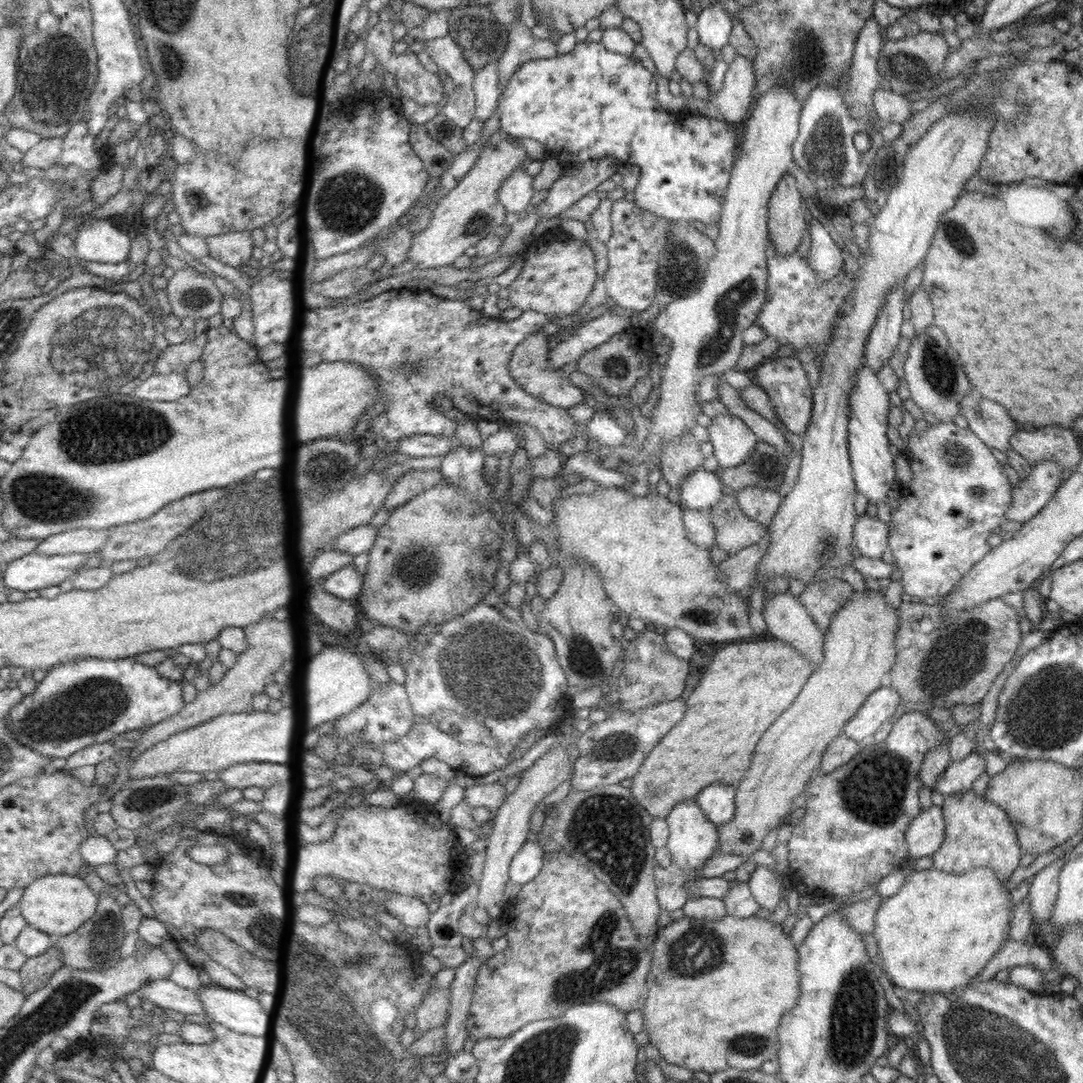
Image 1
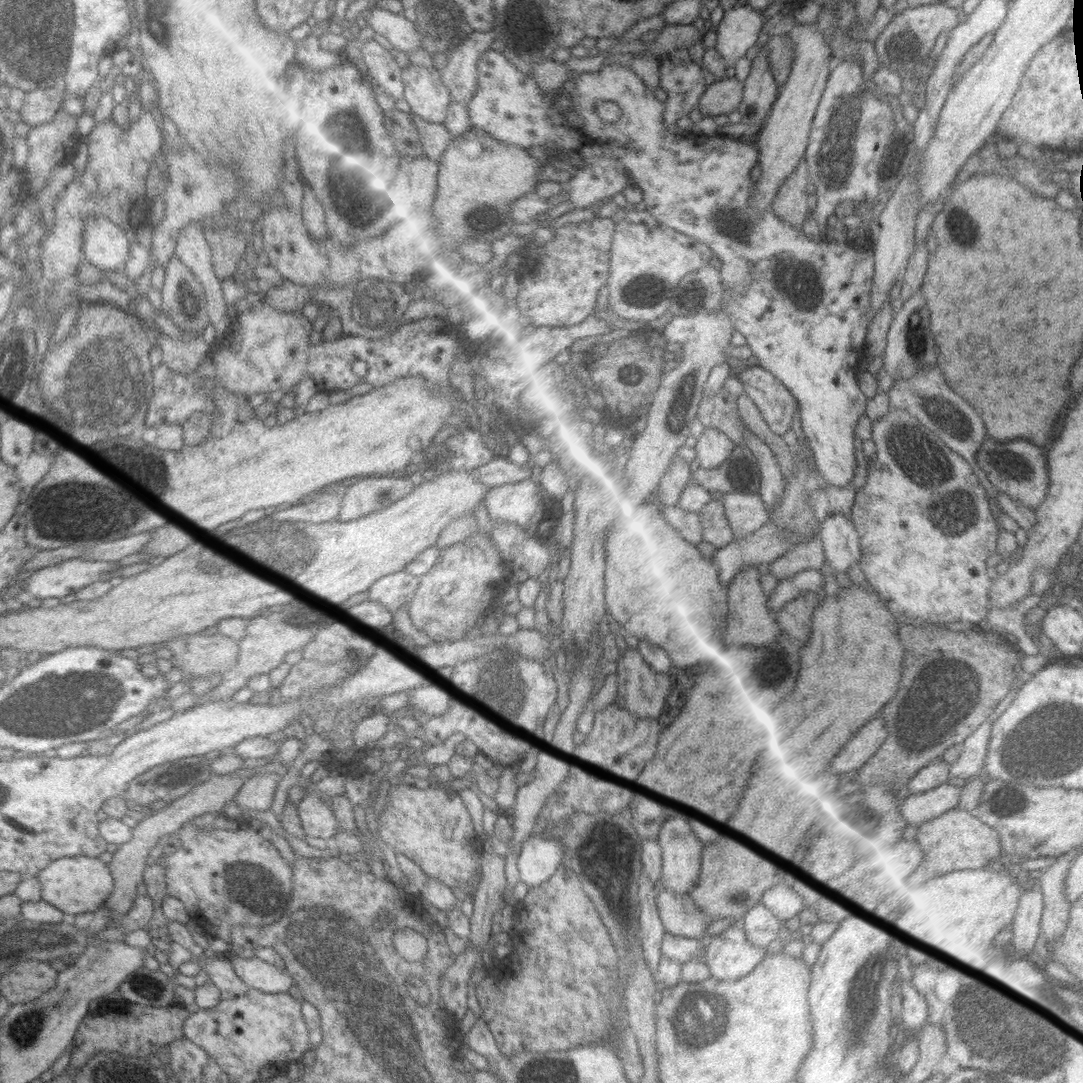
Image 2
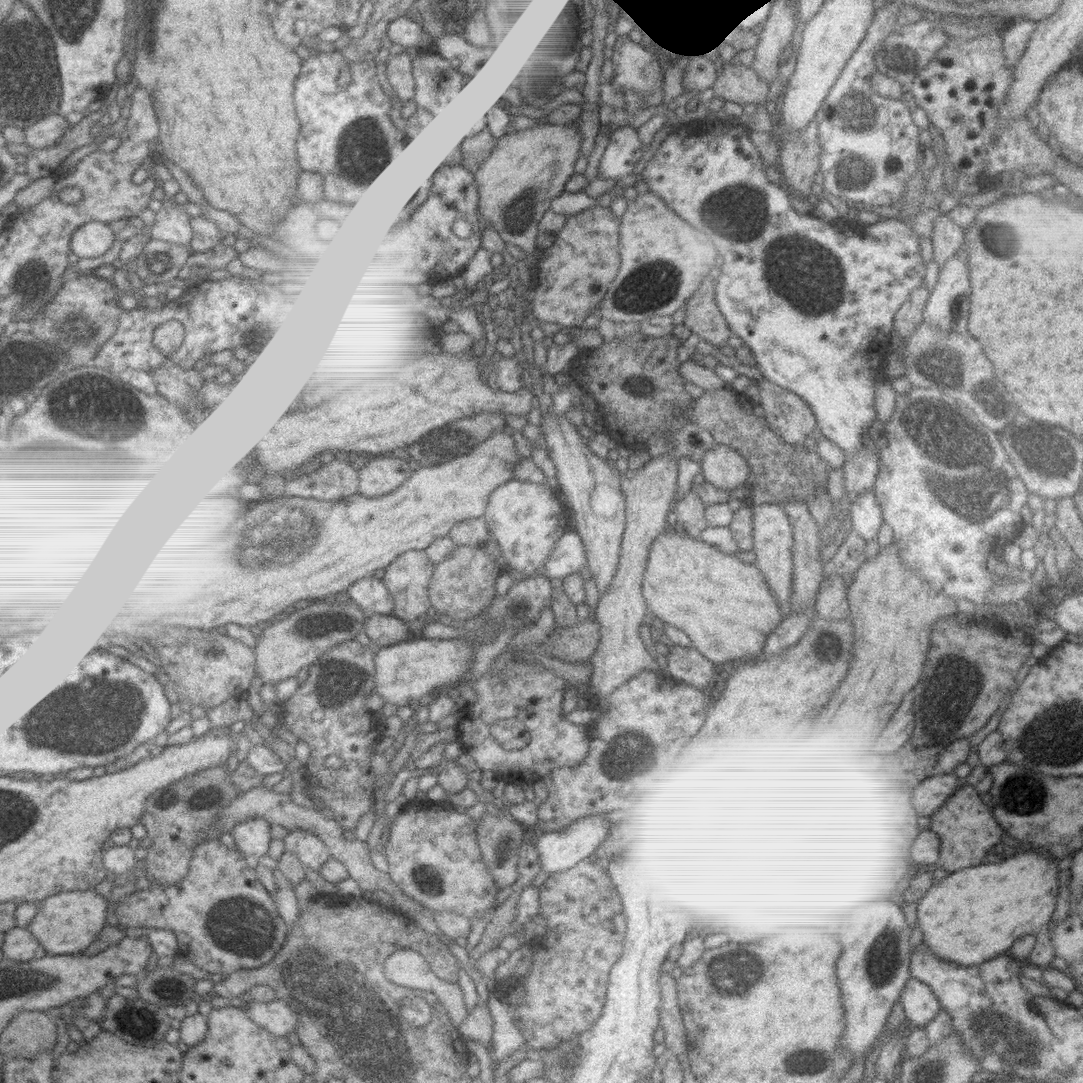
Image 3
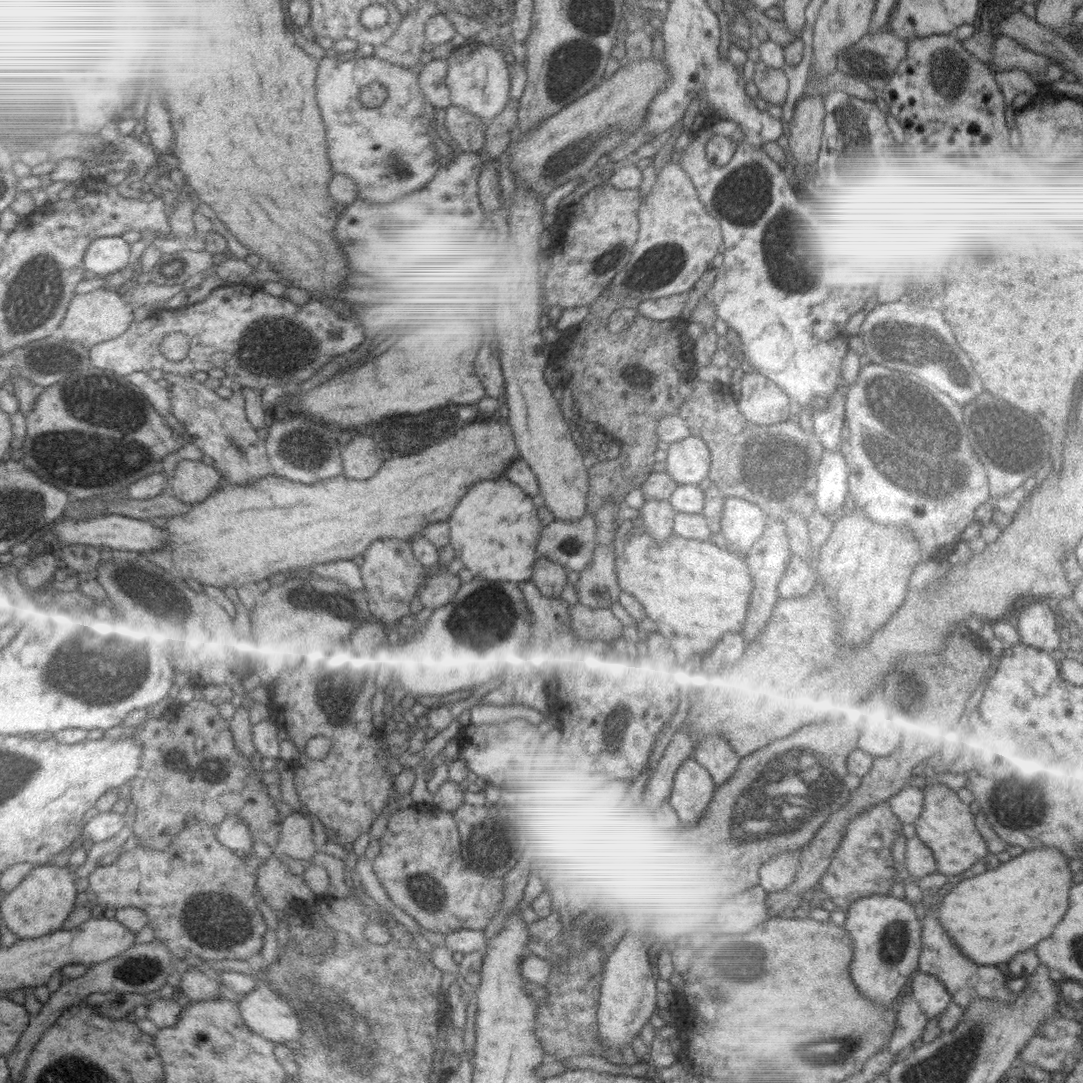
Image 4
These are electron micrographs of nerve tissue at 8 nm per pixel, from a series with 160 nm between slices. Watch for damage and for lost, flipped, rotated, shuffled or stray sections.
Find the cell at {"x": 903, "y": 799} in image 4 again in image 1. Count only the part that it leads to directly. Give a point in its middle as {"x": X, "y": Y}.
{"x": 956, "y": 777}

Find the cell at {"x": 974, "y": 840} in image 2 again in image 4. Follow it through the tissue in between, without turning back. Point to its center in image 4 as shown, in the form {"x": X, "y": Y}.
{"x": 946, "y": 829}

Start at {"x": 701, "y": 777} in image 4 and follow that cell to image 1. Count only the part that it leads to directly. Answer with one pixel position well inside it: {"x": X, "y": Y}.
{"x": 692, "y": 838}

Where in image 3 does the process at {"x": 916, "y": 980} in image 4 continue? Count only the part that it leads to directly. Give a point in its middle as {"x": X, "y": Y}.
{"x": 919, "y": 1004}

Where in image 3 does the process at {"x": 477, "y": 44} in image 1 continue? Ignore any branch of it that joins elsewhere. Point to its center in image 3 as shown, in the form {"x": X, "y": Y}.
{"x": 445, "y": 5}

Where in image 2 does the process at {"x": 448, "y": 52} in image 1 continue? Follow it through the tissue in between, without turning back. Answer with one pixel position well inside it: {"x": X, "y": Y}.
{"x": 400, "y": 32}

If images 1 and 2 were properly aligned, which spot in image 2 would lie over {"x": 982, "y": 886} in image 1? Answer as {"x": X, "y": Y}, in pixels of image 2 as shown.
{"x": 970, "y": 892}

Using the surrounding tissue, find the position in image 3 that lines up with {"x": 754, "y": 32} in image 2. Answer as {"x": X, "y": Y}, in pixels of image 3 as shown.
{"x": 758, "y": 17}

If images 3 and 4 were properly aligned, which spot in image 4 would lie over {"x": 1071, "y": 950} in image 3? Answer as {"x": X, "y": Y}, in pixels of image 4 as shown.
{"x": 1082, "y": 958}

